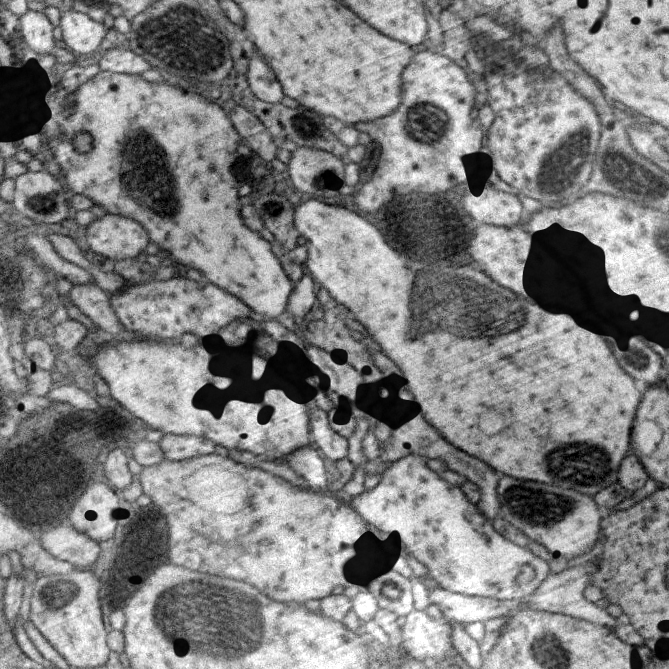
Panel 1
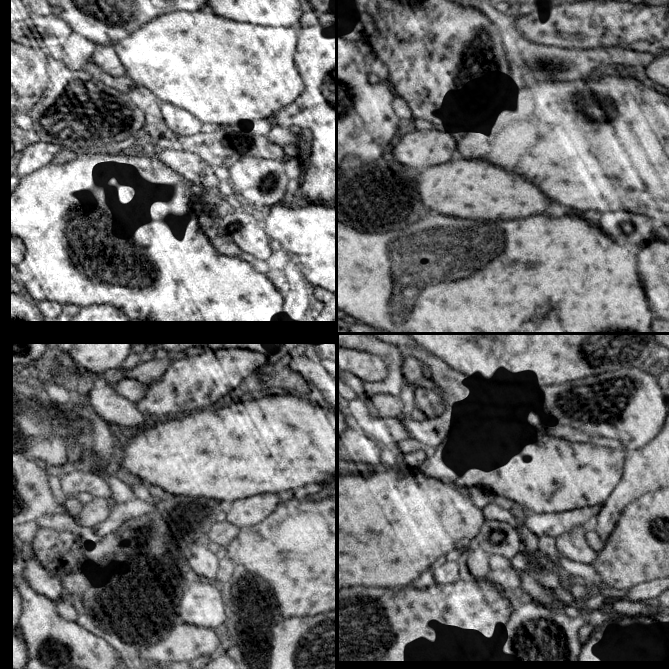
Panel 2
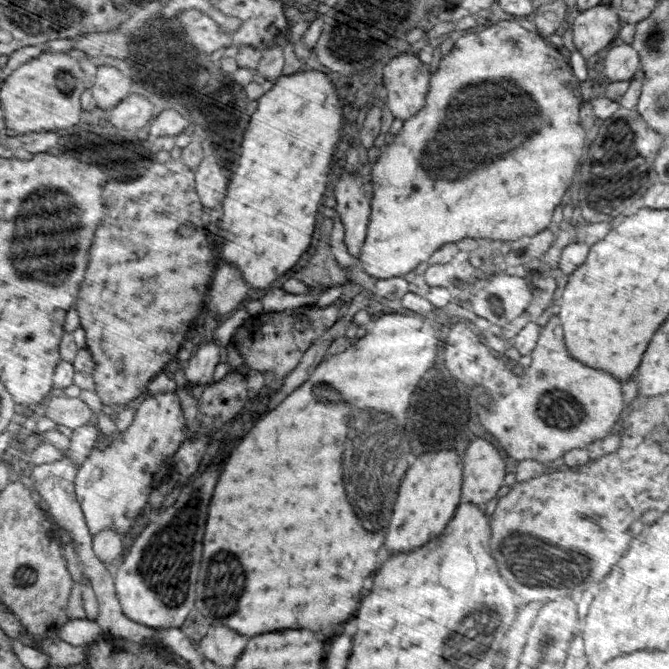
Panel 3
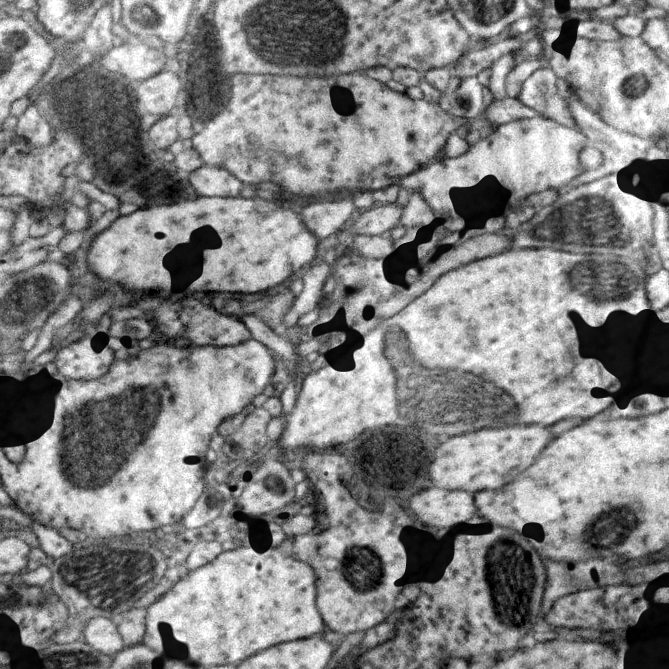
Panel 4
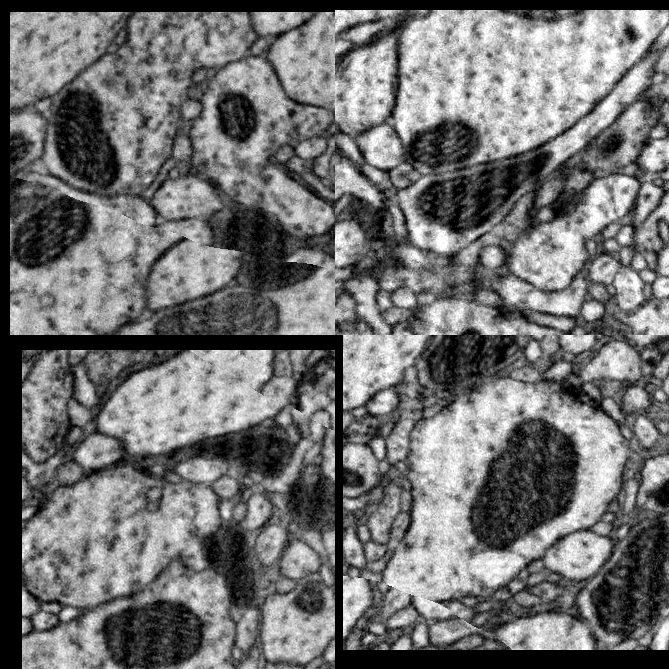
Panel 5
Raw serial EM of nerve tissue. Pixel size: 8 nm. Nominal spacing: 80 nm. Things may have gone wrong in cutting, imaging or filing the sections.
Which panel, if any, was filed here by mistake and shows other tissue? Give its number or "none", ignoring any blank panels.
none

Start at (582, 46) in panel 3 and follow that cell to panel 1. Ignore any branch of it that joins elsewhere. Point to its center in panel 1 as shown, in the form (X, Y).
(38, 32)

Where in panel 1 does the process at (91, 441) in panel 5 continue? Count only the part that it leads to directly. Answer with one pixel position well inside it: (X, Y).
(304, 460)

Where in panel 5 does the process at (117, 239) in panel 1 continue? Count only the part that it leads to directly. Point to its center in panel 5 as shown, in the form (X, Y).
(576, 557)

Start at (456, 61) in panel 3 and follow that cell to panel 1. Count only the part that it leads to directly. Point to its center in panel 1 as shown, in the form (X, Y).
(166, 157)

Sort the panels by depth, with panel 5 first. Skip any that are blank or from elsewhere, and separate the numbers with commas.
5, 3, 4, 2, 1

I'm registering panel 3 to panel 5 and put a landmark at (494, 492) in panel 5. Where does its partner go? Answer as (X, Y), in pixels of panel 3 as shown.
(471, 157)

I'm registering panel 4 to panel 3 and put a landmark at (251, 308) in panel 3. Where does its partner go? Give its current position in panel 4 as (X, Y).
(326, 248)

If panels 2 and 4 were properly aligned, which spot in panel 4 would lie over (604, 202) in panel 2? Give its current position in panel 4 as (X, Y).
(617, 428)

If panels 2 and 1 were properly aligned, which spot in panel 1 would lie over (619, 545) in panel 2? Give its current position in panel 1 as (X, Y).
(501, 649)

